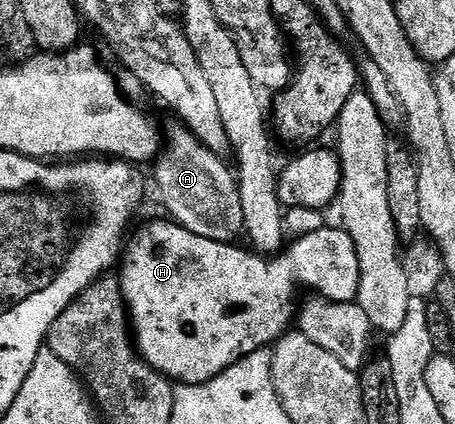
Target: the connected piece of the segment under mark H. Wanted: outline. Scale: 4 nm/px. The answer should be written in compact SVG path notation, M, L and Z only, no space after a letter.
M167 221L168 222L148 222L145 226L138 227L139 225L137 225L135 227L134 233L127 243L126 253L119 263L118 277L120 279L120 287L124 293L124 300L128 304L130 326L134 331L134 341L137 350L140 351L141 358L152 365L159 374L166 375L173 383L197 386L203 382L209 382L211 378L221 374L227 366L233 366L235 362L241 362L247 354L252 354L255 350L263 350L271 347L283 334L289 333L291 326L288 325L290 325L291 322L293 325L294 319L297 317L298 298L296 302L296 289L298 289L299 286L305 286L308 292L315 292L319 297L329 298L332 302L356 302L356 285L360 279L360 269L356 263L354 240L350 240L350 236L343 228L336 228L336 230L323 228L310 232L309 235L302 235L292 242L294 243L293 246L291 243L287 248L281 250L279 254L268 257L257 254L248 248L243 250L240 244L206 240L202 236L190 232L184 226L176 225L175 221Z

